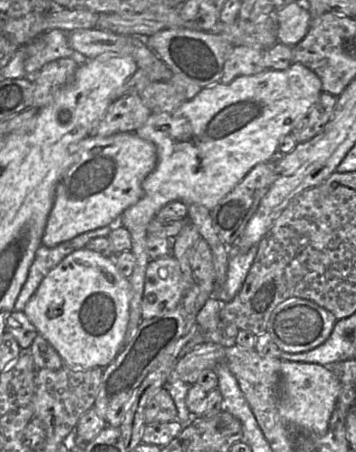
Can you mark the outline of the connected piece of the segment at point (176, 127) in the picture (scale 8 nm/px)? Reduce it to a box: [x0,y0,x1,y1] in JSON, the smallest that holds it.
[118,63,323,338]

